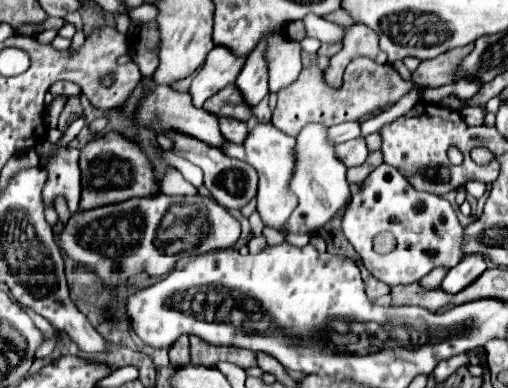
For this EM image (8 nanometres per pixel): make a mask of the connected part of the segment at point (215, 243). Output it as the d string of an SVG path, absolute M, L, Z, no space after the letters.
M146 196L146 198L130 198L120 204L100 206L92 212L76 212L64 226L64 232L58 236L62 250L76 260L78 264L90 266L90 270L108 286L118 288L120 284L128 282L132 276L146 272L150 276L164 276L168 274L180 258L204 254L216 248L230 248L240 238L240 222L228 214L228 210L216 204L210 198L198 196Z

